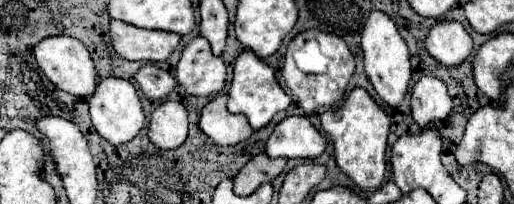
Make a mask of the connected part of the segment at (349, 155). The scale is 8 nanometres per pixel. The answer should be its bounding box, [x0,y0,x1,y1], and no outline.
[320,88,390,188]

